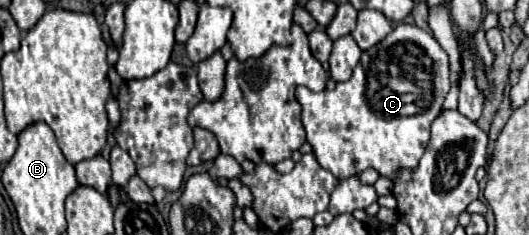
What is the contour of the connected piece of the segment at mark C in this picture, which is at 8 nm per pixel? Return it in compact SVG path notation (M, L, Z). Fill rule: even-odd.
M397 25L381 43L363 51L353 77L349 81L337 83L333 91L325 89L319 93L307 87L297 87L297 101L303 105L303 127L307 131L307 141L317 155L323 169L331 171L337 179L361 173L367 167L379 171L379 175L393 179L399 167L417 167L425 145L429 141L429 127L433 119L441 113L443 99L449 91L449 61L447 53L427 31L417 25Z

